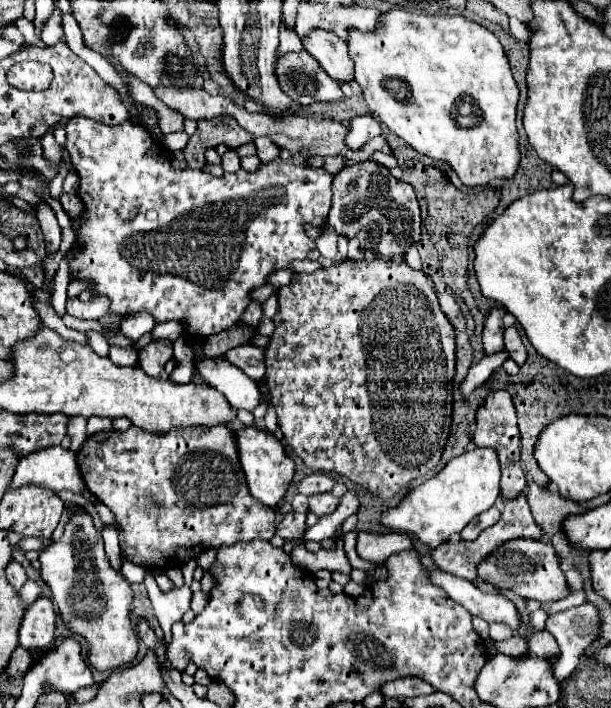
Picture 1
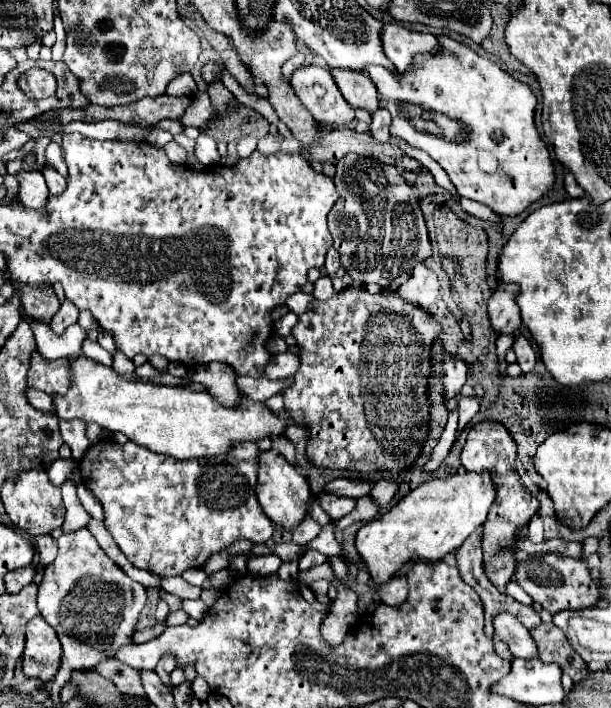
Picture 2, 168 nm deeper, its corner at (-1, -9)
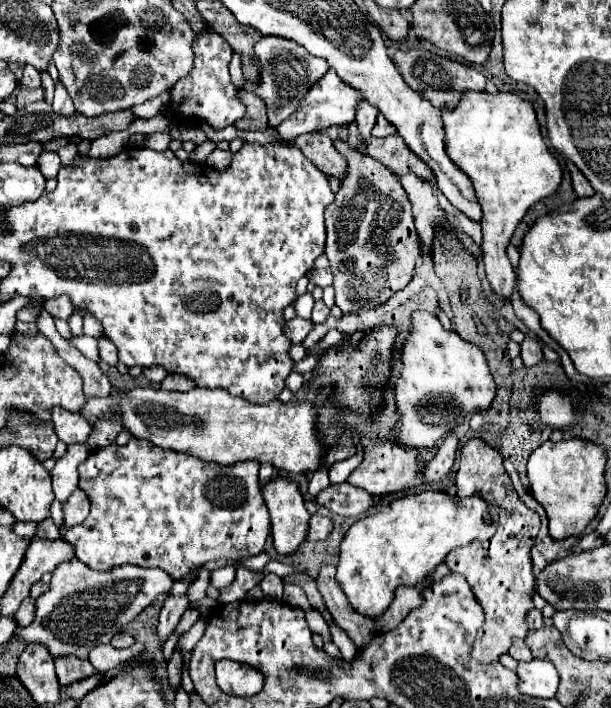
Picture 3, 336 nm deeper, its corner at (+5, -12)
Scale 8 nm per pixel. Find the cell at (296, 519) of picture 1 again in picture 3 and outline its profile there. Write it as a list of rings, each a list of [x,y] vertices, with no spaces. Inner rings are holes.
[[[313,514],[309,520],[309,530],[307,530],[307,542],[317,542],[325,540],[333,530],[333,520],[325,514]]]

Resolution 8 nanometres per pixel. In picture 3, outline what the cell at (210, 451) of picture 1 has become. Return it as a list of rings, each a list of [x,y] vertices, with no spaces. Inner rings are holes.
[[[147,440],[97,448],[79,466],[79,488],[91,502],[91,514],[63,538],[75,548],[75,556],[95,570],[135,564],[161,568],[175,580],[209,560],[259,554],[271,522],[257,472],[259,464],[251,460],[221,468],[161,450]]]

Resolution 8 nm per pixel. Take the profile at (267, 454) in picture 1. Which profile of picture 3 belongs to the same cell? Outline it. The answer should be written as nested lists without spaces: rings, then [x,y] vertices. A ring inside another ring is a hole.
[[[275,476],[269,482],[263,484],[263,500],[269,508],[271,514],[271,536],[275,542],[275,548],[279,554],[293,554],[297,550],[297,546],[305,540],[305,532],[307,532],[307,522],[309,522],[309,510],[305,508],[305,498],[299,492],[299,486],[295,480],[291,480],[289,476]]]

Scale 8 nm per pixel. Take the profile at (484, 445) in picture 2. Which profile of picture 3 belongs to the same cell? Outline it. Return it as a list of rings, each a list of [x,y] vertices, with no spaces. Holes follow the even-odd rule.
[[[471,438],[463,444],[455,484],[461,498],[477,494],[499,510],[499,528],[491,540],[471,542],[469,546],[455,548],[445,558],[451,572],[461,572],[469,580],[479,604],[485,610],[485,626],[473,644],[473,658],[489,662],[505,654],[513,638],[525,638],[527,634],[525,614],[533,608],[531,594],[535,592],[531,546],[535,544],[535,536],[539,532],[539,514],[521,502],[509,474],[503,468],[501,452],[481,438]]]

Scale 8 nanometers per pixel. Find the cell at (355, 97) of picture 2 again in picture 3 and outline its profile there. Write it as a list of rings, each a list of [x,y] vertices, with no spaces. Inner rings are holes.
[[[361,100],[357,104],[355,122],[357,122],[357,128],[359,128],[359,132],[361,132],[363,138],[367,138],[371,134],[371,128],[375,126],[375,120],[377,120],[377,108],[373,108],[365,100]]]

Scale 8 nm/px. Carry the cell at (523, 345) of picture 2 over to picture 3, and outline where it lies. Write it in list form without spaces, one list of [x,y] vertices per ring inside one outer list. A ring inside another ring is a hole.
[[[525,338],[521,342],[521,360],[523,360],[523,366],[531,368],[537,362],[541,362],[541,358],[543,358],[543,352],[541,352],[539,342],[535,338]]]

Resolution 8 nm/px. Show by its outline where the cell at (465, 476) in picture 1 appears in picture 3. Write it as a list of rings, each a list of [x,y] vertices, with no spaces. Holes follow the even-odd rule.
[[[423,490],[419,494],[401,496],[387,504],[385,508],[381,508],[379,512],[359,518],[347,530],[341,542],[337,580],[341,582],[341,588],[347,594],[351,606],[357,612],[375,618],[381,612],[385,612],[385,608],[391,604],[393,592],[399,584],[413,586],[419,580],[423,580],[429,572],[433,572],[453,548],[465,546],[473,540],[488,540],[493,537],[497,530],[497,517],[499,517],[497,511],[481,496],[459,498],[439,490]]]

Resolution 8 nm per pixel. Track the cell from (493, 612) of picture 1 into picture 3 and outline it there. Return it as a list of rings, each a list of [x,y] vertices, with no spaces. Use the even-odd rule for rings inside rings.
[[[519,638],[513,640],[513,646],[509,648],[509,656],[513,656],[515,660],[525,660],[525,662],[533,660],[529,646],[525,644],[525,640],[519,640]]]

